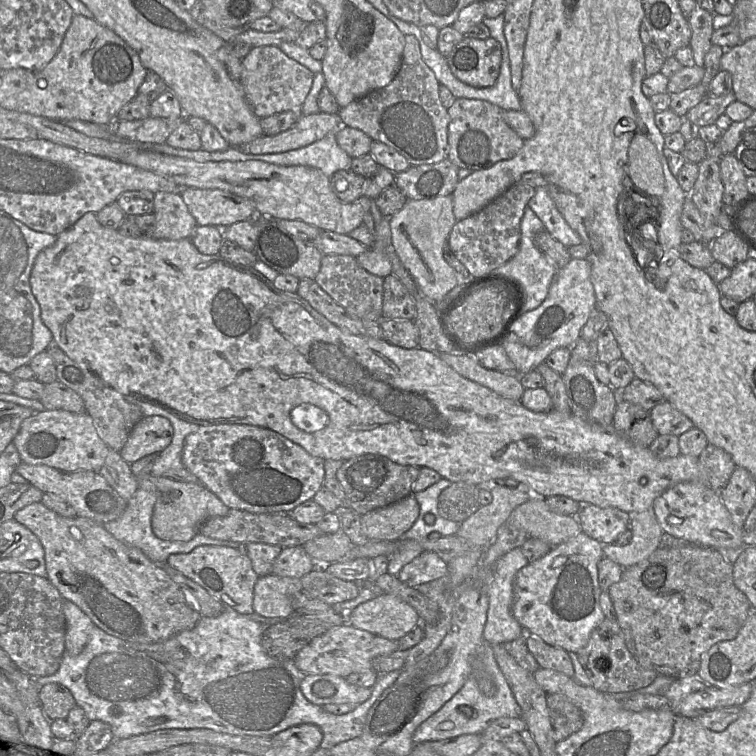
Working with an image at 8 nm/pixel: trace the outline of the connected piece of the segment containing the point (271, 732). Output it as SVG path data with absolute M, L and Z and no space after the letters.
M225 608L223 612L216 617L202 616L196 626L190 630L182 631L171 638L158 643L137 643L120 639L110 635L97 627L93 626L90 639L83 651L77 656L70 656L64 653L59 669L56 673L49 676L35 678L39 686L47 683L58 683L64 685L72 693L78 706L84 709L90 721L100 720L111 726L115 739L124 739L132 736L146 734L162 729L194 729L206 728L216 732L227 733L231 735L249 735L260 737L273 737L274 735L301 724L314 724L320 728L323 733L323 740L320 747L331 749L333 746L360 736L363 732L366 717L369 709L380 697L383 691L391 686L401 673L401 669L394 670L385 674L378 674L378 679L372 688L370 697L363 703L353 707L351 711L343 715L335 715L327 712L322 706L315 705L308 701L300 689L300 683L305 674L300 671L293 659L276 659L270 657L262 646L262 636L267 627L261 623L252 620L249 615L240 614L231 608Z

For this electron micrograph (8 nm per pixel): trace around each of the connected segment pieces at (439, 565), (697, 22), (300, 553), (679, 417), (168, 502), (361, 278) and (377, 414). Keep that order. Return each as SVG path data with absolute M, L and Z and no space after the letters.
M422 551L420 555L406 564L397 574L397 579L410 587L416 587L445 577L447 563L436 553Z
M697 3L697 7L687 20L692 31L690 48L693 51L695 65L704 67L705 56L712 46L713 14L701 8Z
M304 547L283 548L272 567L272 574L280 577L301 579L315 568L315 561L306 553Z
M667 400L656 405L649 412L654 427L661 435L680 436L694 427L693 422Z
M153 474L137 478L138 487L155 495L152 531L161 540L187 542L199 533L200 526L212 517L225 516L230 508L201 483L181 482Z
M323 255L321 267L314 278L317 284L349 314L368 321L382 319L383 278L365 270L351 255Z
M88 212L84 214L74 225L60 233L54 245L42 250L34 262L32 272L30 274L30 286L33 295L38 301L41 309L41 319L43 323L48 327L53 336L53 344L58 346L69 358L84 366L88 370L95 373L103 382L105 382L110 387L114 388L125 397L136 397L147 402L157 405L161 408L172 412L173 414L186 419L192 423L198 425L207 426L213 424L248 424L256 425L264 428L271 429L290 441L300 445L304 450L306 450L310 455L315 457L320 457L322 459L332 459L345 461L354 456L360 456L365 454L373 454L383 456L388 458L392 462L400 465L412 465L416 467L428 467L437 471L443 478L450 480L451 482L467 482L476 485L479 489L490 490L493 483L502 483L510 487L516 487L519 483L526 484L532 493L540 498L546 498L553 495L564 495L572 498L579 502L581 505L584 504L594 504L600 507L616 507L629 514L636 514L638 512L652 510L654 500L659 497L665 490L670 487L681 483L681 482L699 482L705 485L711 484L709 482L708 473L706 469L700 464L697 457L686 456L679 454L676 457L671 458L659 458L654 455L648 447L640 447L629 440L618 434L612 426L600 426L595 423L591 423L573 415L572 413L561 413L555 410L550 410L547 412L534 412L526 407L524 407L520 402L514 401L512 399L504 398L491 389L476 383L470 379L467 379L456 372L452 367L447 365L438 354L431 351L420 348L403 348L393 344L390 344L386 340L375 339L366 336L358 336L348 333L341 328L337 327L331 323L322 314L313 309L309 303L301 298L297 293L285 292L277 289L273 282L262 275L260 272L255 270L253 266L244 266L238 263L230 262L220 255L206 255L198 251L198 249L193 244L190 238L180 239L180 240L165 240L165 239L153 239L149 236L143 235L137 238L128 237L122 235L119 231L115 229L110 229L102 226L97 220L96 213Z

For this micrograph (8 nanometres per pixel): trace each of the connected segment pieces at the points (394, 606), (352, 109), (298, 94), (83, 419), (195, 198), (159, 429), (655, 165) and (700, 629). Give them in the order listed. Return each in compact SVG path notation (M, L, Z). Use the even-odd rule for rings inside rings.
M387 593L359 604L347 615L347 622L356 628L368 631L383 638L398 641L420 624L416 610L402 599Z
M405 35L401 67L395 78L385 87L369 92L338 111L343 125L359 129L373 141L382 142L402 154L411 166L434 164L447 159L449 152L448 125L450 117L439 96L440 83L421 56L418 40Z
M278 46L252 47L241 59L241 64L245 97L259 119L289 110L301 110L313 84L314 73L311 70L289 58Z
M63 409L39 411L25 419L12 443L22 462L44 464L63 472L98 472L110 449L98 435L88 413L77 414Z
M184 188L181 196L197 226L226 228L254 219L254 201L219 189Z
M144 416L135 424L119 452L129 465L153 453L162 452L172 441L173 426L163 416Z
M636 134L628 150L628 174L635 186L648 195L657 196L657 201L665 192L665 178L662 165L654 144L643 134Z
M684 544L658 547L641 562L624 568L621 578L607 590L626 646L639 664L659 675L676 679L698 676L703 653L720 641L734 639L752 606L733 581L733 564L718 549Z

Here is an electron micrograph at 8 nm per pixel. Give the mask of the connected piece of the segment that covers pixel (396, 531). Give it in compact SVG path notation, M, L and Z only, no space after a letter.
M413 493L391 505L361 515L369 541L399 541L415 523L420 507Z

